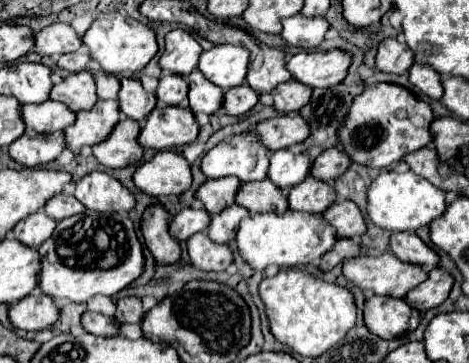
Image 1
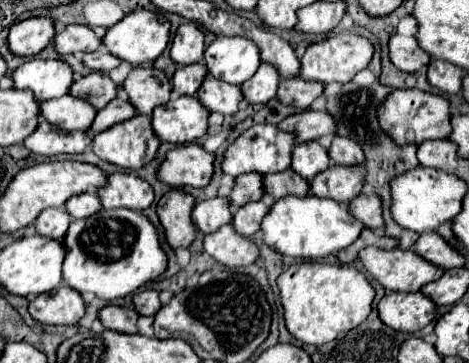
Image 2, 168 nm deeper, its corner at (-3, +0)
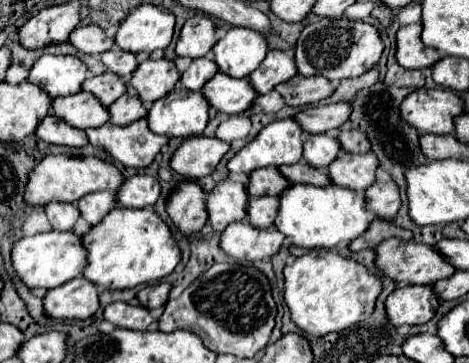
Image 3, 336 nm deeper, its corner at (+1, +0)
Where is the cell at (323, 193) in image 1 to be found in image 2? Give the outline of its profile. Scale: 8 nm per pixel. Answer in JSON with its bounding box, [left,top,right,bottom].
[311,165,365,203]

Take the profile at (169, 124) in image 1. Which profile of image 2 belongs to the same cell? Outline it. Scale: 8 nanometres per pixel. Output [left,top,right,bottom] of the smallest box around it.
[151,95,209,145]

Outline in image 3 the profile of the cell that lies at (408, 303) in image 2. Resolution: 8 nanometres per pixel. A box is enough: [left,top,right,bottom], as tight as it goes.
[385,285,437,325]

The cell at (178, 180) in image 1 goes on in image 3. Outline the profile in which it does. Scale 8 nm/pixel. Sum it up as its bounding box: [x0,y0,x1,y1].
[169,135,229,181]

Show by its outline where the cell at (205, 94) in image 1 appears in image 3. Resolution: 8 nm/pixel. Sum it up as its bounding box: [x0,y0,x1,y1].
[201,71,257,115]

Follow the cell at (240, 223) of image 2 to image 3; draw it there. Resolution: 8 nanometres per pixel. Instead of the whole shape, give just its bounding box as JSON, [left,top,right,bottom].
[247,197,279,229]

